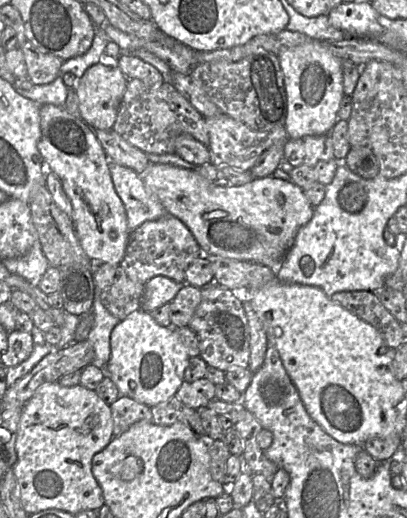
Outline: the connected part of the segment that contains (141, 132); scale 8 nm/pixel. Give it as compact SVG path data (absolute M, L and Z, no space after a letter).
M127 79L112 130L146 154L175 153L175 139L183 133L191 135L208 149L210 144L205 117L167 81L159 87L150 87L139 79Z

